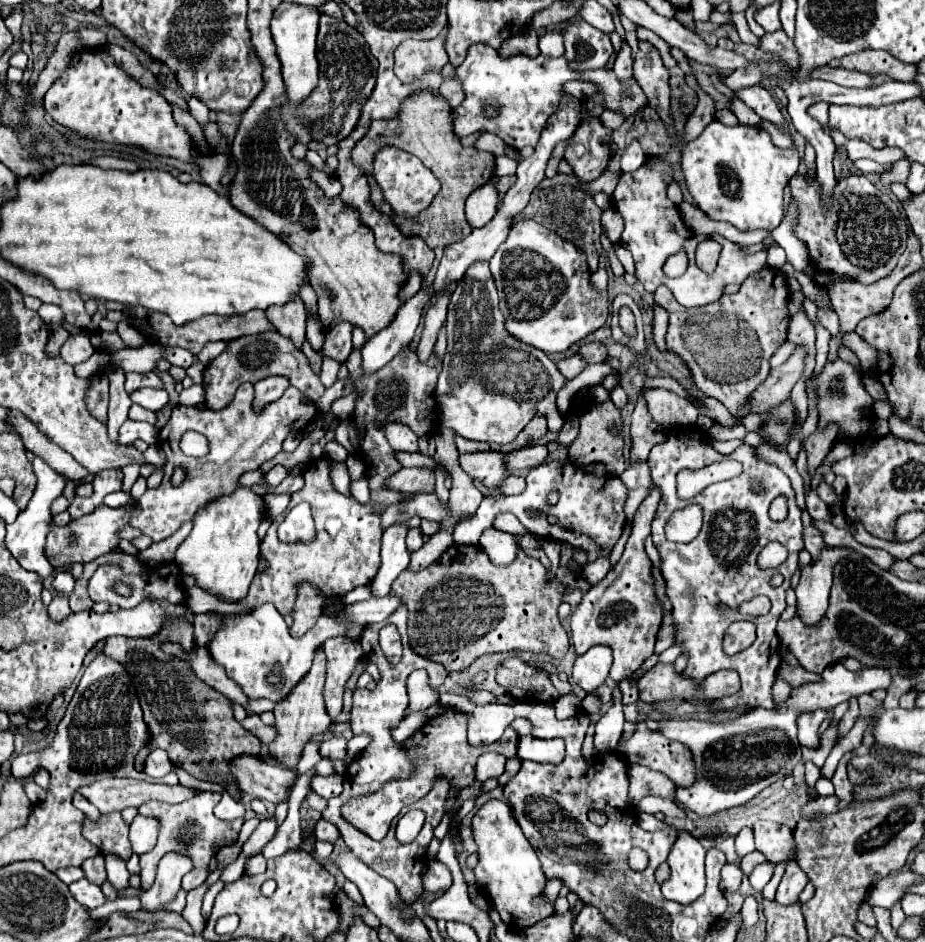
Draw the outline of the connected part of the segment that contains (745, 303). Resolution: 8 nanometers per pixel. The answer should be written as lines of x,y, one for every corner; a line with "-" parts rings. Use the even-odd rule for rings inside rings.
764,266
750,274
736,294
724,294
708,306
686,308
676,304
672,292
662,284
654,292
660,306
670,312
666,344
680,354
690,366
694,384
706,394
720,400
728,412
740,412
750,404
752,392
768,378
770,356
786,342
790,322
790,288
782,270

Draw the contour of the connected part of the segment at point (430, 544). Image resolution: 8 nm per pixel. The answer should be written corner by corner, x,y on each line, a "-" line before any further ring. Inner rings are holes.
442,520
442,530
438,534
434,534
420,550
410,554
408,570
420,572
420,570
428,568
430,564
434,564
454,544
452,530
454,530
454,522
452,520

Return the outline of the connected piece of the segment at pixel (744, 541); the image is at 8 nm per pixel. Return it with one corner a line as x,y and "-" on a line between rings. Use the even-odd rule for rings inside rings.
668,430
664,442
656,444
650,450
648,466
650,466
652,482
662,494
662,498
658,502
656,518
651,524
651,537
660,556
664,556
662,558
662,576
666,580
666,594
672,600
672,614
674,614
676,624
680,626
675,644
682,645
682,653
690,656
684,674
688,674
696,680
702,680
704,676
716,672
718,668
734,668
742,678
742,690
734,696
716,700
714,710
734,708
738,704
774,708
770,688
774,682
776,670
782,662
780,640
776,636
776,622
778,622
780,614
784,612
784,606
786,606
784,594
790,586
790,578
792,578
794,570
798,570
798,552
804,546
802,544
802,524
800,524
802,510
796,504
796,492
790,484
790,478
778,466
758,460
754,456
752,446
744,444
744,446
736,448
732,454
724,456
712,448
708,436
704,436
704,448
696,448
696,444
692,444
692,440
684,440
684,430
-
724,458
742,462
744,472
732,480
710,484
692,500
680,500
676,496
676,488
672,488
672,478
676,480
676,474
682,468
696,470
696,468
704,468
704,466
708,466
716,460
724,460
-
756,482
762,484
762,492
752,490
752,484
756,484
-
778,494
784,494
788,498
788,516
782,522
774,522
768,516
768,506
-
692,502
698,502
704,508
702,530
698,537
688,544
679,545
670,542
665,536
666,522
674,511
682,509
-
774,540
778,540
780,544
786,546
788,560
776,570
760,570
756,566
756,556
768,542
774,542
-
778,572
784,576
784,584
774,588
774,586
770,586
770,578
-
758,594
766,594
768,598
772,598
772,610
766,616
752,618
752,616
742,616
736,612
736,608
744,600
752,600
-
716,602
726,604
730,608
730,612
716,618
716,608
714,608
-
736,620
754,622
758,636
750,648
742,650
740,654
728,656
722,650
722,638
724,638
726,628
-
770,648
772,648
772,658
770,658

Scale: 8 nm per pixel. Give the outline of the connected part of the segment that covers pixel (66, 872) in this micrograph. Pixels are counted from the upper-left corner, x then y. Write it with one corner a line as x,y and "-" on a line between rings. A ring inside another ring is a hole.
60,868
58,872
56,872
56,876
60,878
60,880
64,880
66,884
72,884
72,882
76,882
76,880
80,880
80,878
84,878
84,872
80,870
80,868

